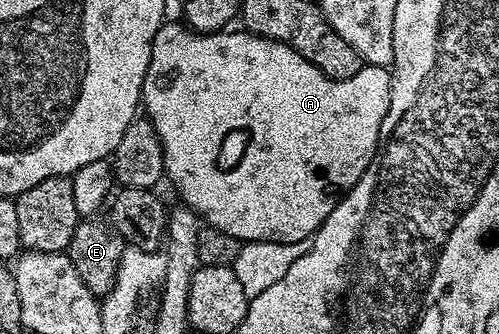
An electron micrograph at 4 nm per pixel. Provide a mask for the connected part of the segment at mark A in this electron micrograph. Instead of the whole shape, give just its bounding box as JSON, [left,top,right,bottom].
[141,22,391,244]

